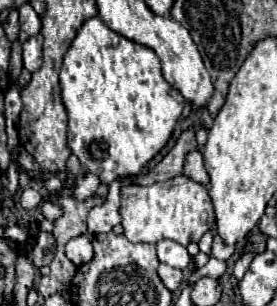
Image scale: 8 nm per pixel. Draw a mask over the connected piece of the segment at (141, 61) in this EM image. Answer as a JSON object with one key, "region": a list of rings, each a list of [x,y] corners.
{"region":[[[98,17],[84,21],[68,53],[64,55],[60,87],[62,101],[68,111],[68,145],[86,171],[94,173],[100,183],[106,185],[110,185],[116,177],[140,173],[144,165],[168,143],[184,109],[184,97],[162,77],[156,53],[150,47],[114,33]]]}

